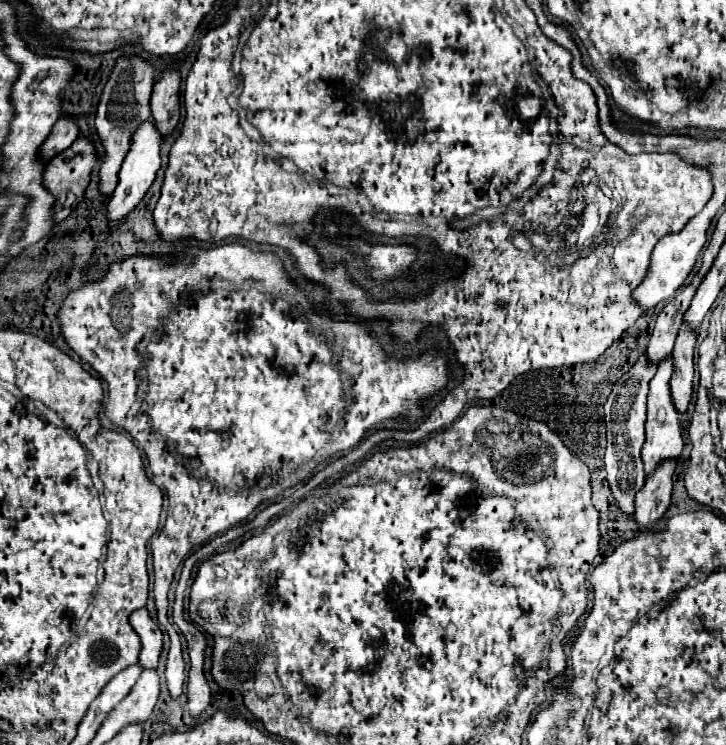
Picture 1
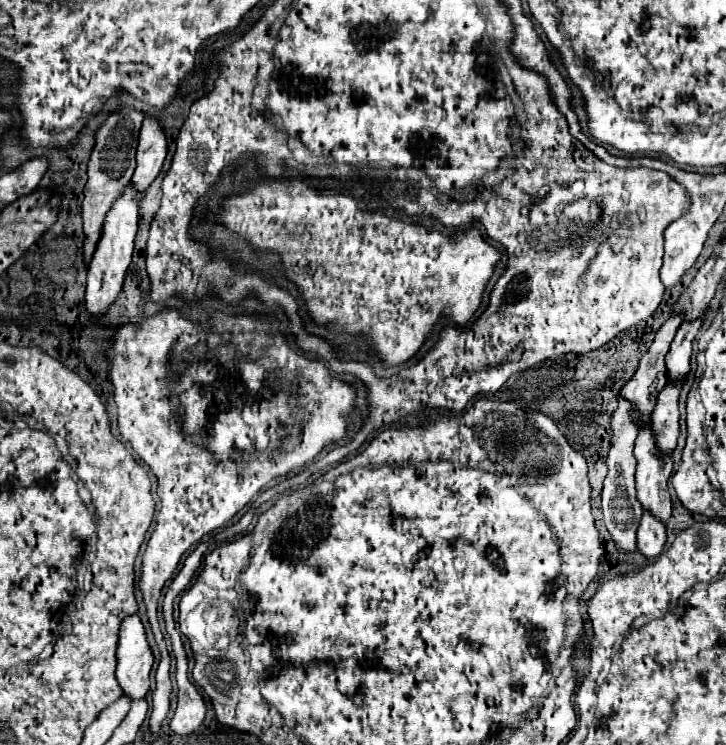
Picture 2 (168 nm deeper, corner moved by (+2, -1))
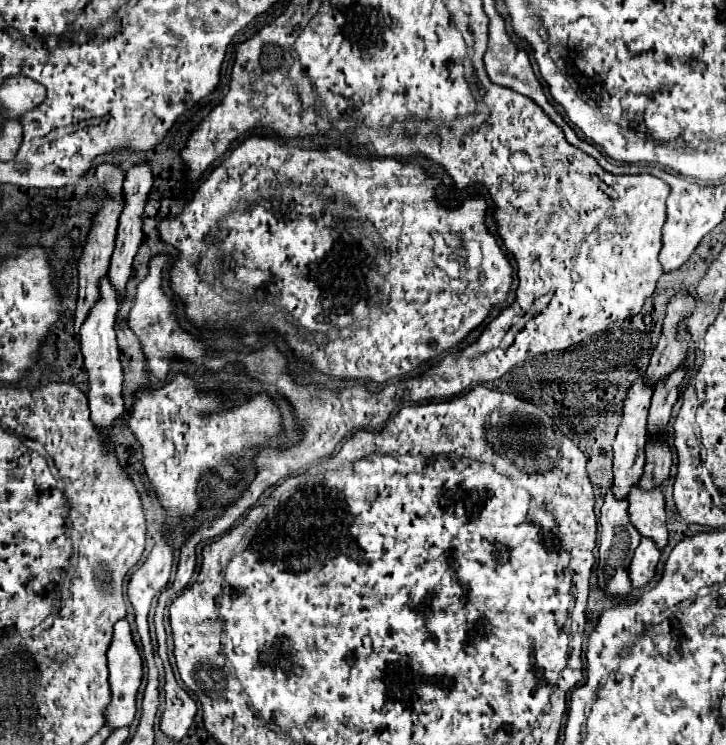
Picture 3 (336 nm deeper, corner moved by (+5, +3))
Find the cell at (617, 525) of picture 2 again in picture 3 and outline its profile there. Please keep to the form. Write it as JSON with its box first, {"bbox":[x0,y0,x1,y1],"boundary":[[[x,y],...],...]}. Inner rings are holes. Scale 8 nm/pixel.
{"bbox":[597,487,639,595],"boundary":[[[609,487],[605,493],[605,503],[601,507],[601,537],[599,537],[599,561],[597,561],[597,577],[599,587],[609,595],[629,595],[631,591],[631,577],[629,577],[629,565],[633,559],[633,553],[639,545],[639,531],[629,521],[629,501],[619,499],[613,495],[613,489]]]}

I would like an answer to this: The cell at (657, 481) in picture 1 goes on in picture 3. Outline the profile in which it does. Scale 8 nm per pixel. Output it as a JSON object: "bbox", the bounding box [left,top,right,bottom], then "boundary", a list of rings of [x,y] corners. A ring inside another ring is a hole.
{"bbox":[629,537,661,587],"boundary":[[[641,537],[641,543],[635,549],[631,569],[629,569],[633,587],[645,587],[651,581],[655,567],[659,563],[659,557],[661,557],[661,551],[657,549],[655,541],[649,537]]]}

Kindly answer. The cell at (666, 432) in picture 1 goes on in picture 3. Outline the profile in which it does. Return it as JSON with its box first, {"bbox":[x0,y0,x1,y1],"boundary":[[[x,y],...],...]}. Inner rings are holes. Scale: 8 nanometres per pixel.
{"bbox":[629,485,667,549],"boundary":[[[639,485],[629,489],[629,515],[631,523],[645,537],[651,537],[659,549],[667,545],[667,513],[665,513],[665,495],[661,487],[643,491]]]}

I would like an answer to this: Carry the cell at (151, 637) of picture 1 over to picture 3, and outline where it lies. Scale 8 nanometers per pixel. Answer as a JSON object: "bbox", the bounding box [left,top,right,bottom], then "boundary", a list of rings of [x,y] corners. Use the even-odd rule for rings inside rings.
{"bbox":[105,619,143,729],"boundary":[[[121,619],[121,621],[115,623],[113,639],[111,639],[111,645],[109,645],[109,651],[107,651],[107,659],[109,659],[109,685],[111,685],[113,699],[111,699],[111,705],[105,711],[105,719],[113,729],[117,729],[117,727],[129,725],[133,721],[133,717],[135,717],[135,697],[137,697],[137,691],[139,691],[139,685],[141,685],[141,679],[143,679],[143,659],[141,659],[139,649],[133,641],[131,627],[129,627],[127,619]]]}

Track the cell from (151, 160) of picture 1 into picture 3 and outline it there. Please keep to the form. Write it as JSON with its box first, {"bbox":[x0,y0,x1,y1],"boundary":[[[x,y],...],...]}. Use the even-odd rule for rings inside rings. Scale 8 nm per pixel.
{"bbox":[79,275,123,435],"boundary":[[[109,275],[99,279],[99,301],[91,307],[87,319],[83,321],[79,329],[79,341],[81,341],[81,353],[85,357],[85,369],[89,373],[89,409],[91,419],[103,433],[109,435],[109,427],[113,419],[117,419],[123,413],[123,397],[121,397],[121,383],[123,383],[123,367],[119,361],[119,347],[115,341],[115,321],[119,311],[119,295],[109,281]]]}

